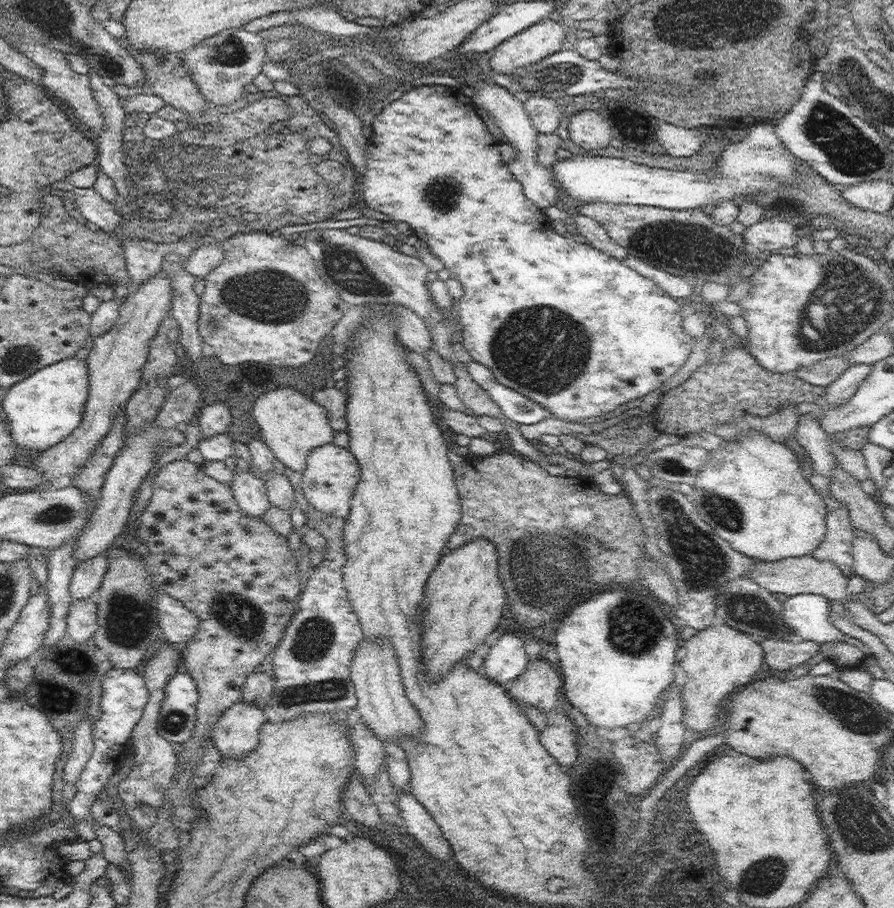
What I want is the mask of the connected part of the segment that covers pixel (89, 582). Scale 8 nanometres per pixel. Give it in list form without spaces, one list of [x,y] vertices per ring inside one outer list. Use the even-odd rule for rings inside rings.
[[[104,551],[102,554],[75,566],[71,585],[69,586],[72,601],[94,597],[109,569],[108,557],[108,551]]]

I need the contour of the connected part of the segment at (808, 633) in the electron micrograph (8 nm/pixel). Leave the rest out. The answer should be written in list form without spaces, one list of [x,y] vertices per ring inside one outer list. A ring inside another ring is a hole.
[[[796,594],[782,603],[782,622],[802,640],[820,643],[842,640],[844,634],[830,621],[830,604],[820,594]]]

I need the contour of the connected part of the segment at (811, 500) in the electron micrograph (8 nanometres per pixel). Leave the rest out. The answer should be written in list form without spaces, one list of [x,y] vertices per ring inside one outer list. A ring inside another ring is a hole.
[[[760,429],[746,431],[739,439],[735,441],[725,441],[718,449],[711,451],[708,460],[701,466],[692,487],[693,492],[691,499],[697,508],[697,513],[702,517],[702,520],[707,522],[720,538],[727,540],[734,550],[737,550],[747,557],[752,557],[758,561],[772,562],[782,560],[786,557],[810,555],[825,537],[827,531],[825,520],[828,513],[826,504],[824,503],[825,497],[821,492],[814,489],[812,483],[804,477],[802,467],[800,466],[800,459],[798,459],[796,453],[792,451],[792,448],[788,447],[786,443],[772,440],[767,434],[762,433]]]

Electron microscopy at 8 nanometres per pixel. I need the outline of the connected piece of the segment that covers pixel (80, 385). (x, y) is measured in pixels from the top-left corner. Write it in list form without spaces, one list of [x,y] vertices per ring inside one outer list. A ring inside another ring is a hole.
[[[72,357],[45,366],[7,389],[3,416],[17,446],[45,452],[70,436],[82,422],[89,384],[87,362]]]

